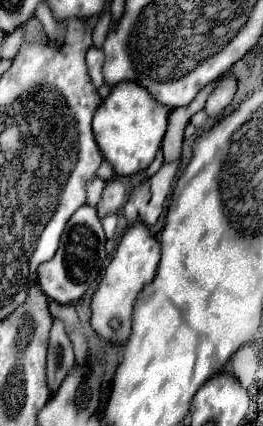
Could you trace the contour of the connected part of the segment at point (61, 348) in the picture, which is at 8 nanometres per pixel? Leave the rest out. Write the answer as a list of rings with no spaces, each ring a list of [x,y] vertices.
[[[54,320],[50,330],[50,344],[48,344],[48,362],[46,362],[46,380],[50,392],[56,392],[70,368],[74,366],[74,352],[72,344],[64,332],[64,324]]]

